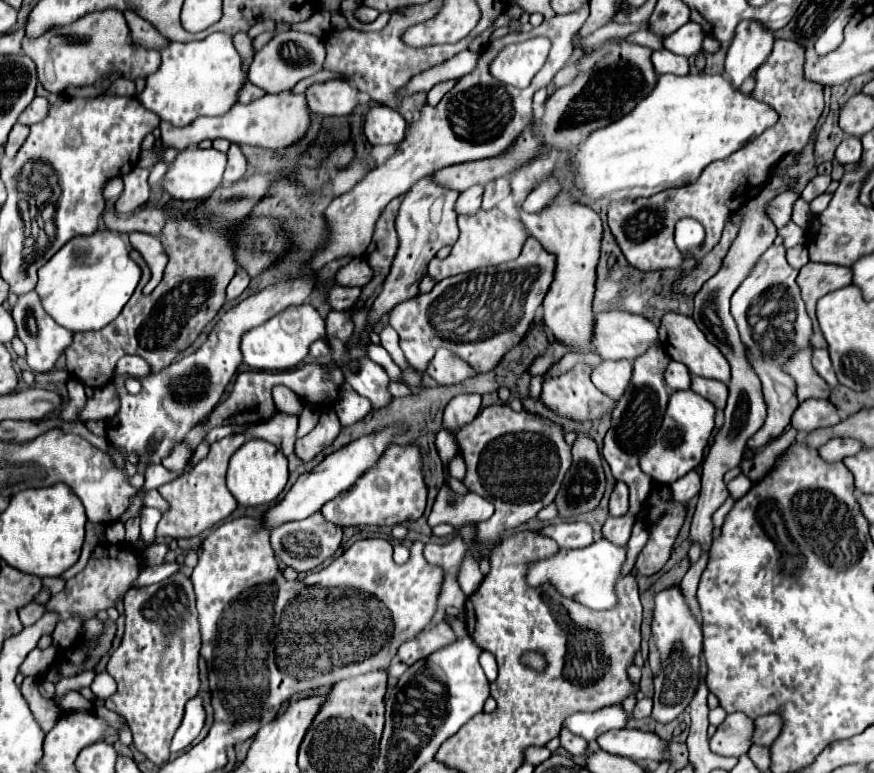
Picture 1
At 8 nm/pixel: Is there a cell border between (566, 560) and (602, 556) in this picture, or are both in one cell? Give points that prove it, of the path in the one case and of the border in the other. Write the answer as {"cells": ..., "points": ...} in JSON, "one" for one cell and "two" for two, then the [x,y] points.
{"cells":"one","points":[[589,552]]}

